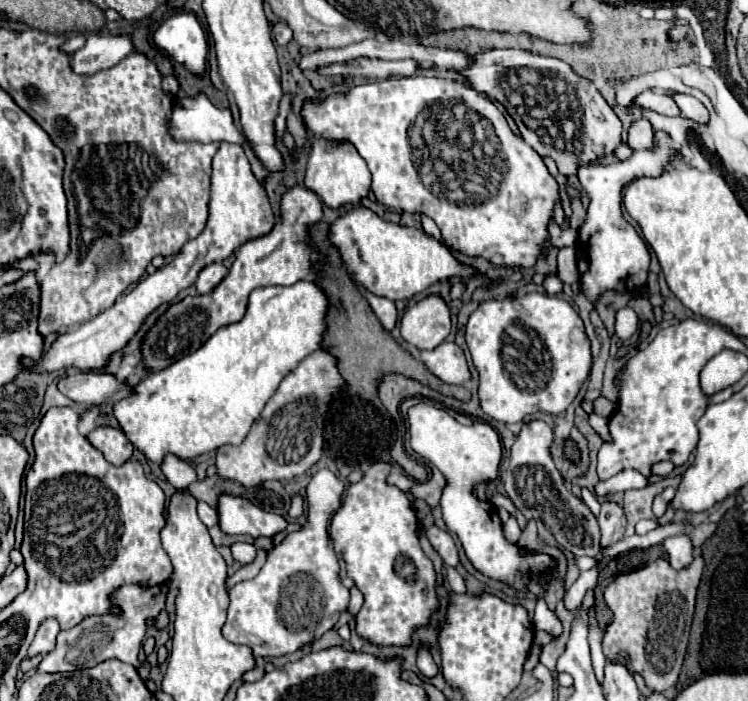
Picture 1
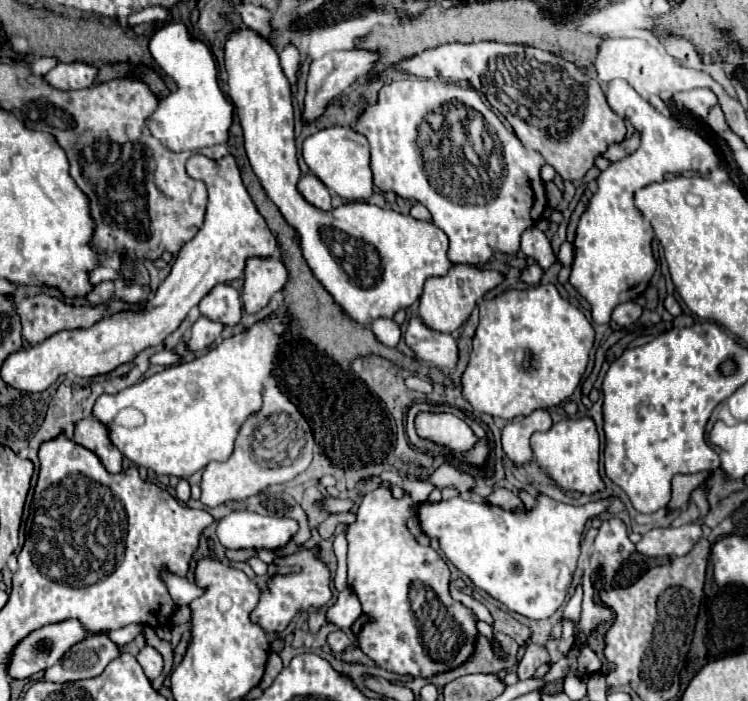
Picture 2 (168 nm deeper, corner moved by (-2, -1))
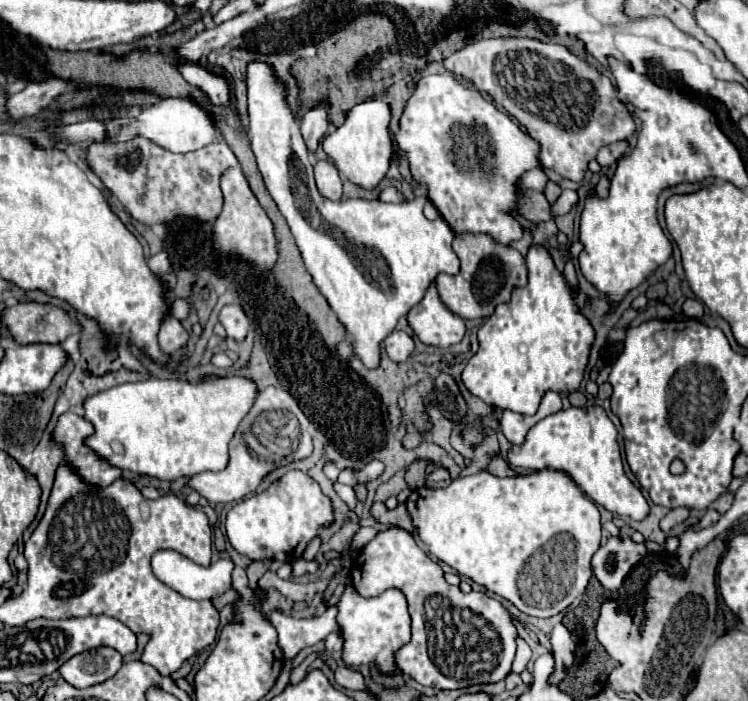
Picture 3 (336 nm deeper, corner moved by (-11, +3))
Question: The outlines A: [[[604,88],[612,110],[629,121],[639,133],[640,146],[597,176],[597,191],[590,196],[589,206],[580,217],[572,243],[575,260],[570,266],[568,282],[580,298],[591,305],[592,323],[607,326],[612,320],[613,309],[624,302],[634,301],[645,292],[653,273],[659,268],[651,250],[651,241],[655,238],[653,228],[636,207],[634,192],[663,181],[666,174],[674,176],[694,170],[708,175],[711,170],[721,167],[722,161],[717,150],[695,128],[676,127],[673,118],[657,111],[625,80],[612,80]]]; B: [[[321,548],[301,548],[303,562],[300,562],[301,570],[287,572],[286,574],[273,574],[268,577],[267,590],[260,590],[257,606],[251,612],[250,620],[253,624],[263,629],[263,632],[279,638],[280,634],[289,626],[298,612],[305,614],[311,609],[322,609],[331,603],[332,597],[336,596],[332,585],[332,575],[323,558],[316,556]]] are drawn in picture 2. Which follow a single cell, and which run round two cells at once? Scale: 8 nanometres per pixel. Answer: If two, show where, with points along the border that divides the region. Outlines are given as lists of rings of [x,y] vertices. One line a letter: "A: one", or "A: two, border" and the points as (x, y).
A: one
B: one

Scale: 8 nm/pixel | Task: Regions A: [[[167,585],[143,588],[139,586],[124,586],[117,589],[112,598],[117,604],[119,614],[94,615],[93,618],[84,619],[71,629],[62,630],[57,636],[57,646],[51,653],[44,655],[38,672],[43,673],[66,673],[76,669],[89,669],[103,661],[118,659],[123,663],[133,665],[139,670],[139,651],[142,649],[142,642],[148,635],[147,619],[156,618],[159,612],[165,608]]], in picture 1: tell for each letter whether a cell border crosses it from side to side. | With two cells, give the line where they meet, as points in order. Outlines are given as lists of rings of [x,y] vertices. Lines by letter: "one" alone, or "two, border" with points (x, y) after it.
A: one

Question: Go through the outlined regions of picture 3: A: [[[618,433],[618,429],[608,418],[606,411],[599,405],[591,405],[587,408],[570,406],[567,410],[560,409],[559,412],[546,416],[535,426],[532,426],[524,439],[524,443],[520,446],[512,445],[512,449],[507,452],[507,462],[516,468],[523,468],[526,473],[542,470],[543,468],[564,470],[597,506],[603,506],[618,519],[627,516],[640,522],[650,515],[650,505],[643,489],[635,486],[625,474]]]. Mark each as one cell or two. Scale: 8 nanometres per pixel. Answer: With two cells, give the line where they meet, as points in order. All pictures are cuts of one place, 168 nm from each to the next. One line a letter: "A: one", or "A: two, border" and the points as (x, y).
A: one

